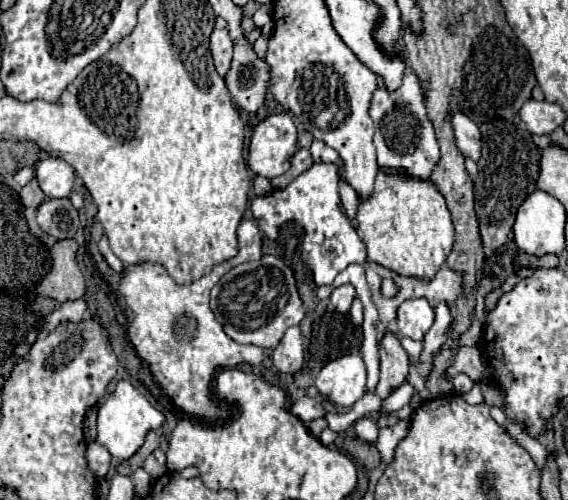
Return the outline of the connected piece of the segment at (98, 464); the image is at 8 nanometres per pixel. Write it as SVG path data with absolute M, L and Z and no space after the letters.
M97 441L89 443L87 445L87 451L85 451L85 457L87 457L87 463L89 463L89 469L91 473L97 477L97 479L103 479L109 471L109 465L111 465L111 455L109 451L99 445Z

